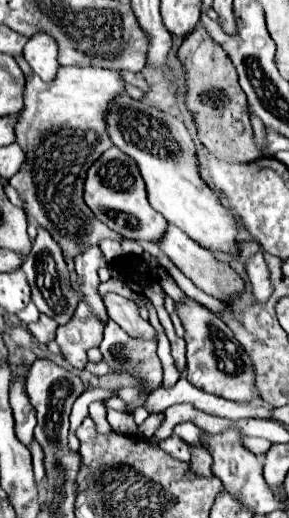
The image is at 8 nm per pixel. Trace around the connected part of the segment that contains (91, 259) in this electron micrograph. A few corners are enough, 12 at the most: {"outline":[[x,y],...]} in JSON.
{"outline":[[99,246],[75,258],[79,292],[97,320],[107,324],[105,304],[97,292],[97,270],[107,260]]}

